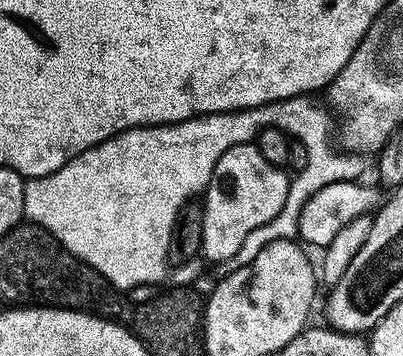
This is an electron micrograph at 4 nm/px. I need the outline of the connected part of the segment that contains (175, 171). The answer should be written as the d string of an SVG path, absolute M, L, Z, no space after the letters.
M325 90L323 94L314 92L310 94L304 94L302 96L287 97L286 100L271 101L268 104L259 105L256 108L244 108L238 111L232 112L214 112L204 113L202 116L191 117L190 120L179 121L178 124L170 125L151 125L144 126L142 128L128 129L125 132L117 133L108 140L104 140L100 144L96 144L92 148L88 148L86 151L82 151L82 155L78 155L74 159L70 159L70 163L66 163L62 167L58 167L58 171L52 172L48 176L33 177L29 178L24 185L23 193L23 209L24 216L33 224L43 226L44 230L48 233L52 233L58 240L71 251L79 261L85 261L94 271L98 271L103 275L115 289L121 291L129 291L135 285L152 285L155 281L160 281L164 276L167 275L168 269L170 269L170 262L168 259L168 248L171 245L171 241L174 238L174 230L177 228L178 218L181 216L182 210L189 204L192 197L199 194L201 191L208 188L208 180L212 177L214 167L218 163L218 159L230 150L230 148L238 145L251 144L257 134L260 131L268 128L282 130L283 133L287 134L289 138L302 142L304 150L307 153L307 161L304 166L301 166L291 176L287 187L287 195L282 210L278 211L278 215L274 219L270 219L270 223L266 223L262 227L258 227L258 231L250 231L250 235L246 235L246 240L242 242L242 247L238 247L238 255L230 255L230 259L226 259L222 262L222 269L225 274L233 273L235 269L241 269L246 267L246 263L250 263L254 259L254 255L258 255L258 251L265 249L270 243L275 241L290 241L293 240L299 234L300 228L298 227L298 219L302 215L302 209L309 201L310 196L317 194L322 188L329 186L330 183L342 182L342 181L353 181L362 177L362 173L366 169L367 157L363 152L360 151L342 151L339 154L332 147L332 137L334 141L334 132L336 129L336 111L338 106L336 105L336 97L332 97L332 93L329 90Z

